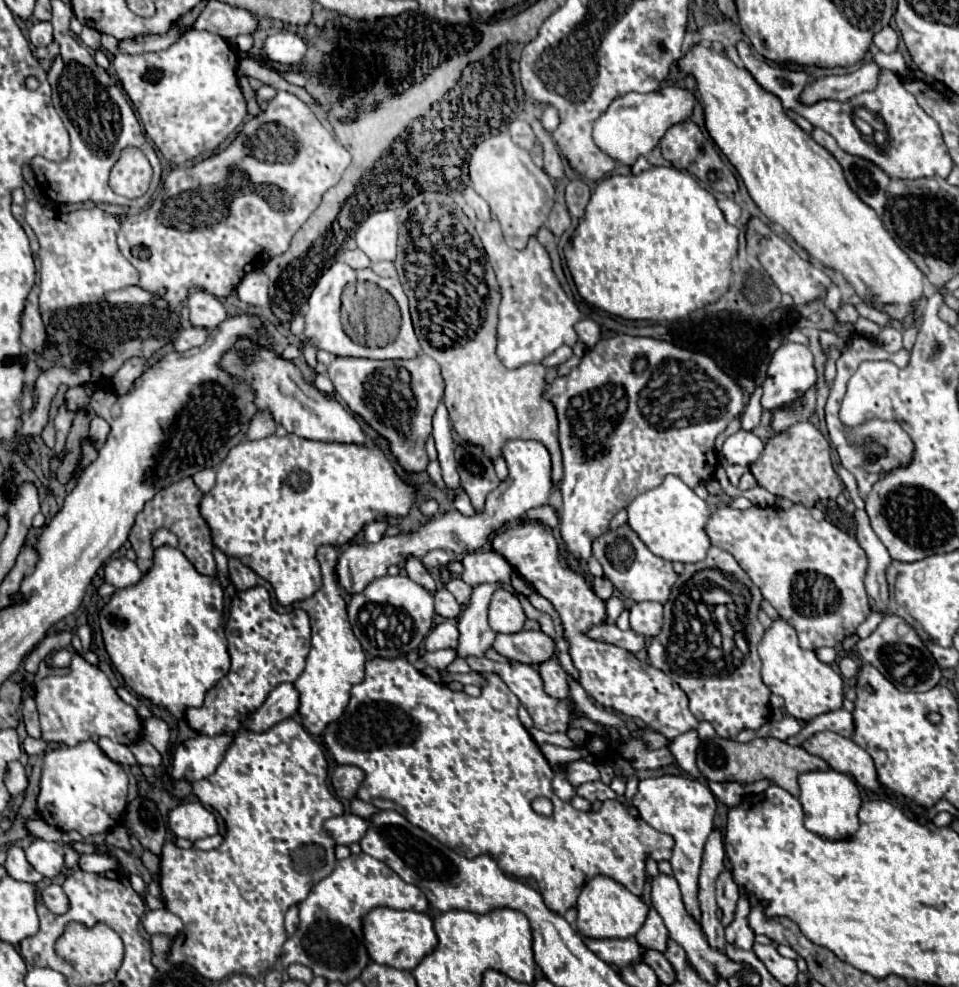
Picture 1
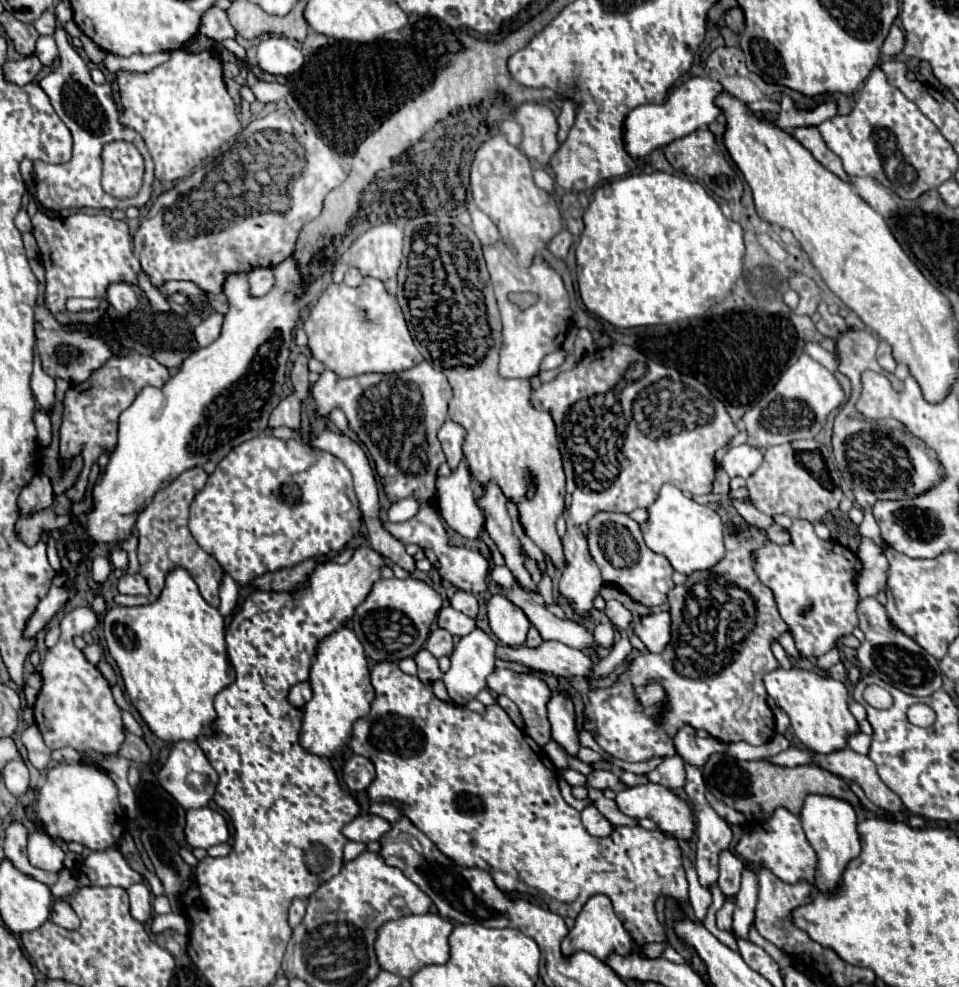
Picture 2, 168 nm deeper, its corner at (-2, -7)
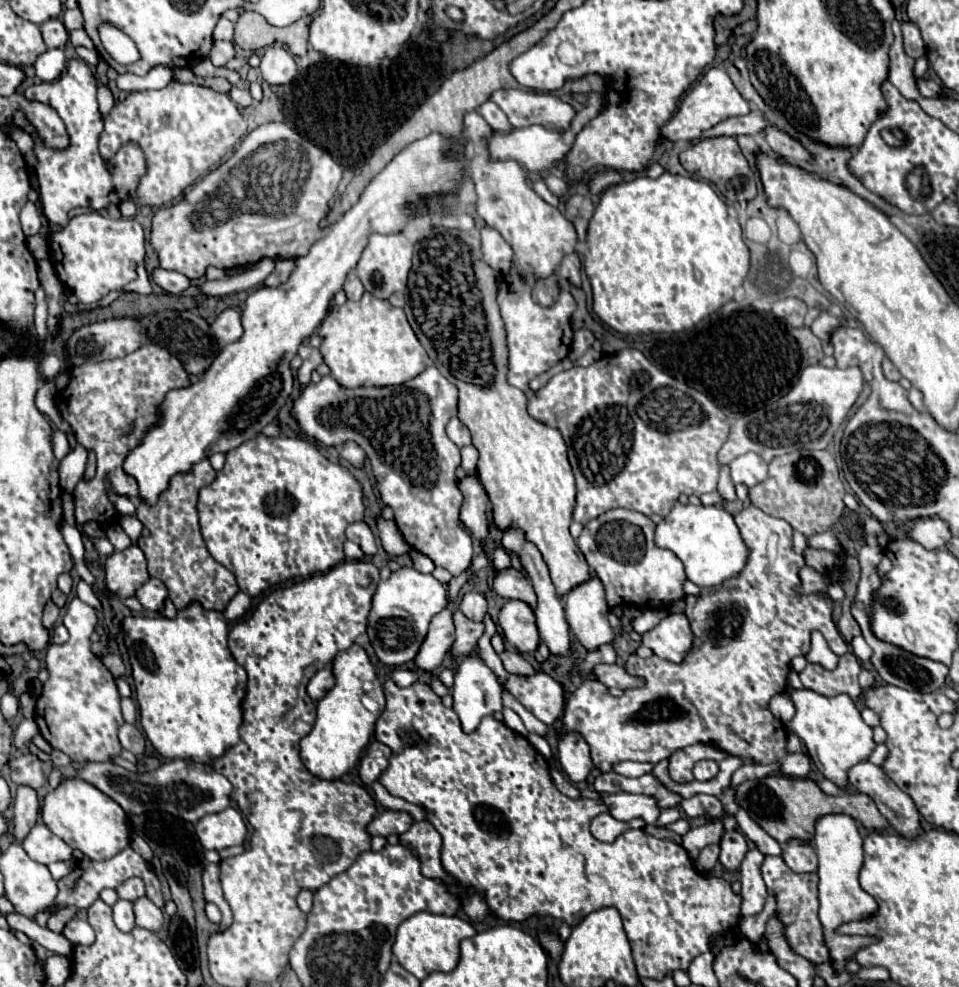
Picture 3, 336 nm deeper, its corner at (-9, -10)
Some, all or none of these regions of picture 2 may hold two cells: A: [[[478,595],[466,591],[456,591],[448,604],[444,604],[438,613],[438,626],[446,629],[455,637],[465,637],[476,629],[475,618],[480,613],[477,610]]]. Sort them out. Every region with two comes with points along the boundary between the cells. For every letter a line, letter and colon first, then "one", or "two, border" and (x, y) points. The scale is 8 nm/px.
A: two, border (447, 604), (461, 612), (474, 618)

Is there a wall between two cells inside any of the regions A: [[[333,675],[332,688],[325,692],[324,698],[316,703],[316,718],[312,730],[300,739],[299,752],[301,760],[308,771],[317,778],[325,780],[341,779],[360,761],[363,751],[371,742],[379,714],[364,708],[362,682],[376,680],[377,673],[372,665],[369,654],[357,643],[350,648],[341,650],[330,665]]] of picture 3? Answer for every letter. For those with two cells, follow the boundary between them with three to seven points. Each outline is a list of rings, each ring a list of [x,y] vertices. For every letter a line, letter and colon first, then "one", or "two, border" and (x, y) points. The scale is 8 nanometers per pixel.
A: one

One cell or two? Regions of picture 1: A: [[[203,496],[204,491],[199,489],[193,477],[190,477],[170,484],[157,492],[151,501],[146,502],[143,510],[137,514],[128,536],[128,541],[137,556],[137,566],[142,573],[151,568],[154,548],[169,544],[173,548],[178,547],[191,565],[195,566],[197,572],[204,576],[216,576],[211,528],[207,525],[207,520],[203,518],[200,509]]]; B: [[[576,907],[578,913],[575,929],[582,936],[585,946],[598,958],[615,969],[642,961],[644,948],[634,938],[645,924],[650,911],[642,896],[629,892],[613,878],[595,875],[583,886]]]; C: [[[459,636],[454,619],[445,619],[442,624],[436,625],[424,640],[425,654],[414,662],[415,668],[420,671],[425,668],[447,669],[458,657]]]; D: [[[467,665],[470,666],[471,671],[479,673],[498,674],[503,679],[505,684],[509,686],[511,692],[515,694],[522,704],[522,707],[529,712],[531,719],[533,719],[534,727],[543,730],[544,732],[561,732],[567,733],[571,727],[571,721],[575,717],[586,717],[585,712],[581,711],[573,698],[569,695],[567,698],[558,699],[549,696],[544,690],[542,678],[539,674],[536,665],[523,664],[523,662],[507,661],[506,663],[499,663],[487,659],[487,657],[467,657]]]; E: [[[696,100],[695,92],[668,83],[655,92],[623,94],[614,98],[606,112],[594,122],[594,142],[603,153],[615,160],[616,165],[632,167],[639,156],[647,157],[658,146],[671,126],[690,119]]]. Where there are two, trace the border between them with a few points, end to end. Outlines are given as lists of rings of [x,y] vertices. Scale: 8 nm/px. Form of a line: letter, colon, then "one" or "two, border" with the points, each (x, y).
A: two, border (178, 546), (175, 535), (166, 527), (160, 527), (151, 536), (151, 544), (154, 547)
B: two, border (582, 937), (608, 937), (633, 937)
C: two, border (455, 649), (439, 648), (425, 651)
D: one
E: one

